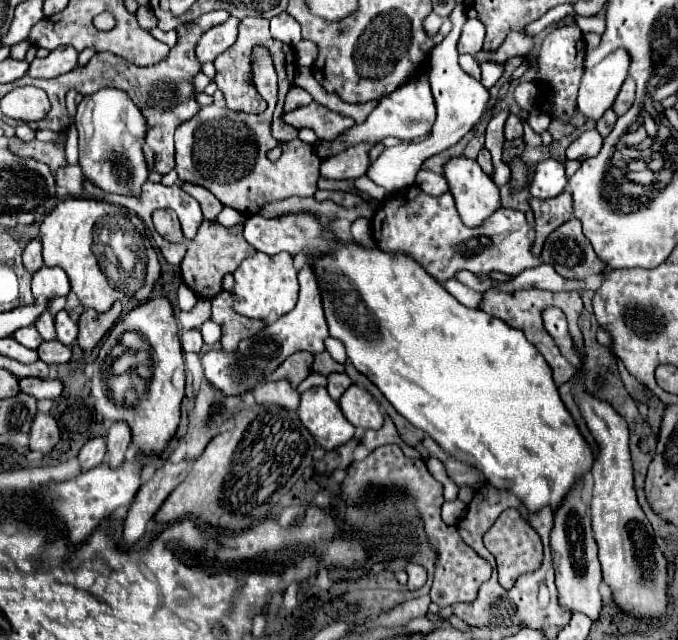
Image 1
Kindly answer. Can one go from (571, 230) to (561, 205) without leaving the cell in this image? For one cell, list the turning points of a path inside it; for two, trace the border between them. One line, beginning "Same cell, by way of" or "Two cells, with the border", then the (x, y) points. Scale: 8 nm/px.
Two cells, with the border (539, 258), (549, 234), (574, 217)

